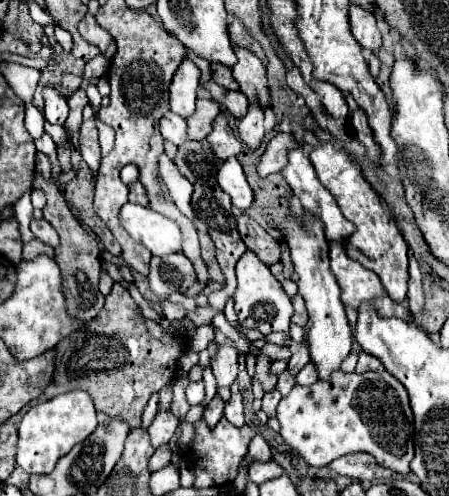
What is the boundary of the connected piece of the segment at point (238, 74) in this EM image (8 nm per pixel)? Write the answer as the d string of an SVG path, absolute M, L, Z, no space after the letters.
M233 45L237 63L231 67L235 81L239 83L241 91L247 95L249 101L259 99L263 107L269 107L269 89L265 79L265 65L249 51L239 45Z

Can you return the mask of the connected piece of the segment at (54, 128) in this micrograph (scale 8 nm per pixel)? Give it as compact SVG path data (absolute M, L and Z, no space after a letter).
M45 123L45 133L49 133L57 145L63 145L63 143L67 141L65 127L61 127L61 125L51 125L51 123Z

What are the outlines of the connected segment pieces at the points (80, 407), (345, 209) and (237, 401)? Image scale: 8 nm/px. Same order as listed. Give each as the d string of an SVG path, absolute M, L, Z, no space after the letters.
M71 391L57 395L45 403L33 405L19 423L19 441L17 441L17 467L25 473L51 473L55 463L67 455L75 443L89 437L97 427L97 415L89 393Z
M319 139L319 143L313 145L309 151L309 159L317 171L319 181L331 191L331 195L339 203L343 217L355 225L355 231L343 243L347 255L359 261L361 265L365 265L367 269L371 269L373 273L377 273L389 297L401 303L407 295L407 281L409 281L407 243L401 231L397 229L395 219L383 207L381 197L365 181L365 177L361 175L361 169L351 159L351 155L347 155L345 151L337 151L329 141Z
M239 393L231 395L231 399L225 403L225 419L235 427L245 425L245 409L243 409L243 401Z

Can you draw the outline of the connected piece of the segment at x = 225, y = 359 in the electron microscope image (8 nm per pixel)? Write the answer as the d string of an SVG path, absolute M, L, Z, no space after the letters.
M219 345L217 355L211 359L211 369L217 379L217 387L231 387L237 379L237 349L233 345Z

